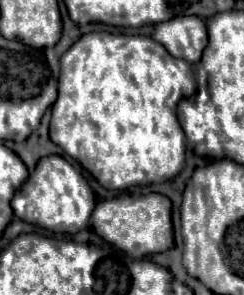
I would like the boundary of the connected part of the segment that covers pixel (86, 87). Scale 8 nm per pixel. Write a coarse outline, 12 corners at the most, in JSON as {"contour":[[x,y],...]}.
{"contour":[[144,35],[60,59],[51,140],[107,190],[175,178],[195,74]]}

